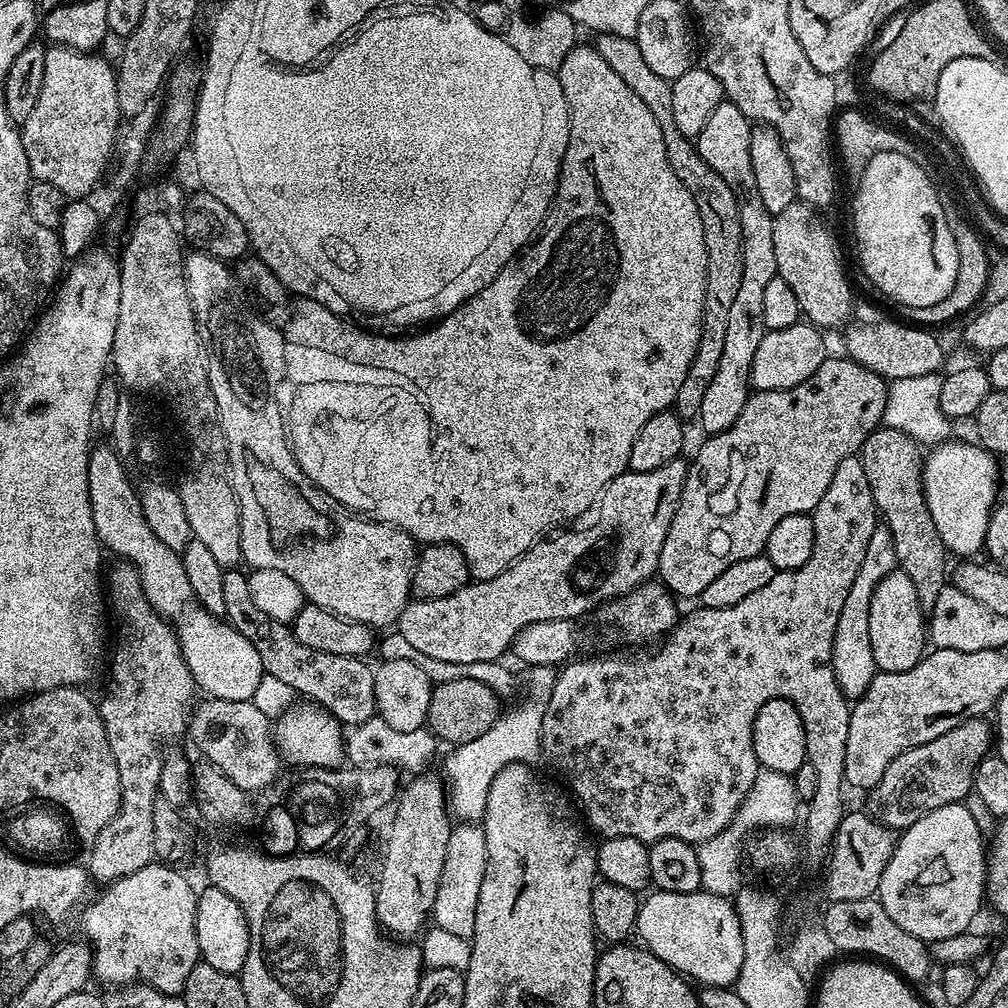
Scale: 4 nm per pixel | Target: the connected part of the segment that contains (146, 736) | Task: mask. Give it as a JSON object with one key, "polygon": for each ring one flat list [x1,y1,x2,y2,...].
{"polygon":[[116,562,112,569,107,569,106,572,106,604,110,609,110,616,116,619,116,645,111,645,110,660,112,656,112,665,107,665,106,676,108,672,108,689,104,692,104,697,99,697,98,707,100,709,100,717,104,723,106,730,106,738,110,742,110,754,114,754,114,762,118,762,118,782,120,783,120,809,118,814,114,814,114,818,110,818,110,822,106,822,106,827,102,829,102,834,98,834,98,838,94,838,90,842,92,848,88,852,88,861,86,867,88,869,89,877,93,881,101,880,101,885,107,886,114,880,121,880,126,878,126,874,134,874,134,870,142,870,142,866,153,863,156,851,154,850,154,802,158,798,160,791,160,775,162,774,162,766,164,765,164,757,162,749,175,736,180,736,189,731,190,717,194,711,194,701,198,696,198,689,196,686,196,679,190,674,190,666,186,666,186,658,180,649,180,643,176,637,176,631,172,629,172,625,168,623,164,617,158,615,154,610,154,606,150,606,150,602,146,598,146,594,142,590,142,582,138,570,132,564,127,562]]}

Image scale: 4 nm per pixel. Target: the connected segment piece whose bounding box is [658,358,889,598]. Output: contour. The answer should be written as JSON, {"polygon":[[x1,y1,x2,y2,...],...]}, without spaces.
{"polygon":[[826,358,806,382,802,382,793,388,786,390,766,390,765,392,753,391,748,397,746,406,742,406,742,414,738,414,738,422,730,426,727,432,717,432,707,437,708,441,701,446,696,452,696,457,691,457,686,474,686,482,682,486,682,498,678,502,678,510,670,522,670,530,666,530,666,542,662,542,662,554,658,558,658,576,665,588,677,598,683,596,692,596,699,598,702,590,726,570,734,562,742,562,742,558,754,558,761,555,766,546,766,538,770,538,770,533,782,518,788,517,789,514,802,514,807,512,811,514,822,502,822,494,826,494,826,486,830,486,830,478,834,478,834,470,838,470,838,462,842,458,850,458,859,453,860,447,866,442,868,435,878,427,881,427,884,411,886,410,886,398,888,397,889,381,879,376,866,366,862,366,856,360,841,358,841,360,832,360]]}

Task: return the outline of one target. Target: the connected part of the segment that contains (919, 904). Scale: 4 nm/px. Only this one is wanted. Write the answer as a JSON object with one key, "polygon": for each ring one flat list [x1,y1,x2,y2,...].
{"polygon":[[964,802,947,804,946,806,938,806,938,810,930,810,930,814,918,818,918,822,914,822,910,827,903,829,903,831,899,833,894,854,890,858,886,870,882,870,878,899,886,910,886,914,890,914,890,918,894,918,894,922,898,922,898,926,902,926,902,930,910,930,910,934,914,934,920,940,931,942,938,938,951,938,953,934,962,934,973,927,972,919,979,914,980,907,985,907,986,904,987,883,988,857,986,855,985,833,980,832,977,822,974,822,974,817,970,814]]}

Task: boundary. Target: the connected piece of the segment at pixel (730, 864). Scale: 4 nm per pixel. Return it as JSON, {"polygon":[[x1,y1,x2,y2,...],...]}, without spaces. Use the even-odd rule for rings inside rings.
{"polygon":[[760,770,757,773,756,781,749,788,747,785,728,827,722,830,722,834,710,838,705,844,696,848,698,860,702,866,702,888,705,892,729,898,735,897,736,892,742,887,740,863,743,860,745,863,746,841,749,837,761,830,787,829,788,823,796,816,798,797,792,776,767,770],[744,839,746,839,745,844]]}

